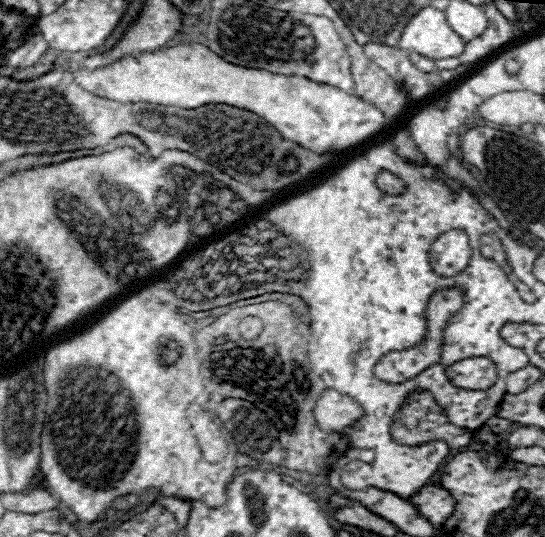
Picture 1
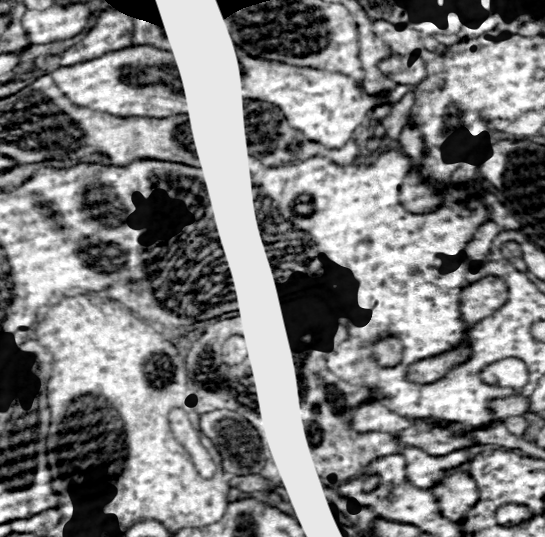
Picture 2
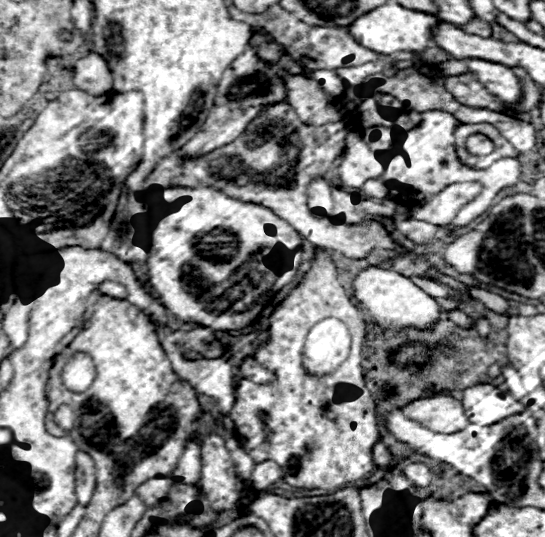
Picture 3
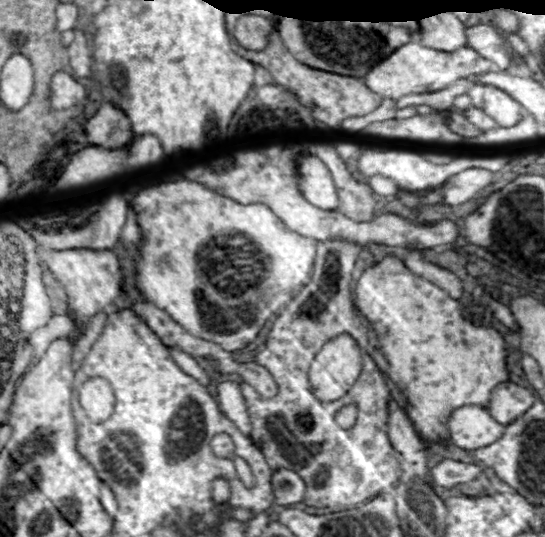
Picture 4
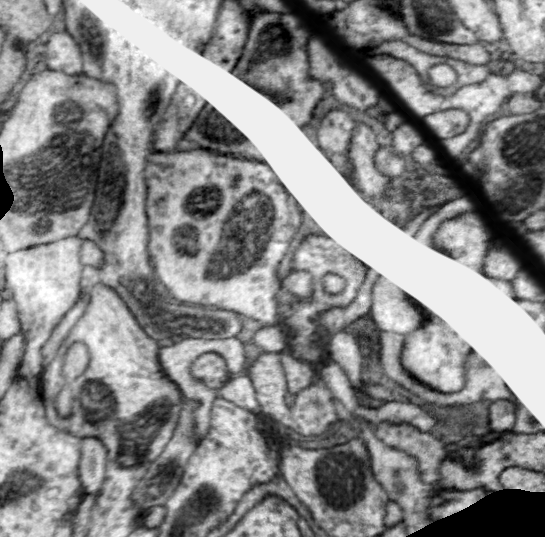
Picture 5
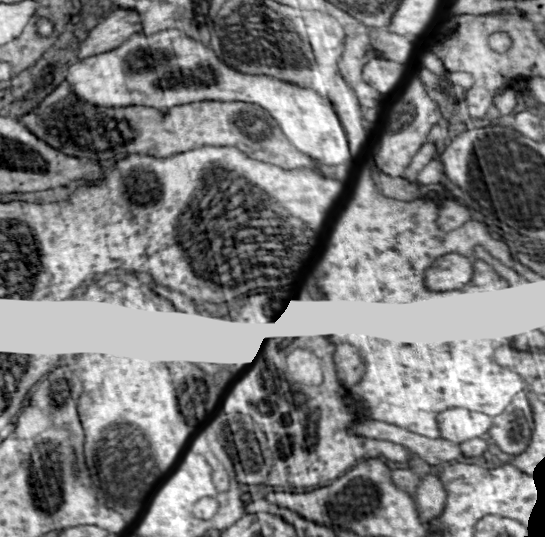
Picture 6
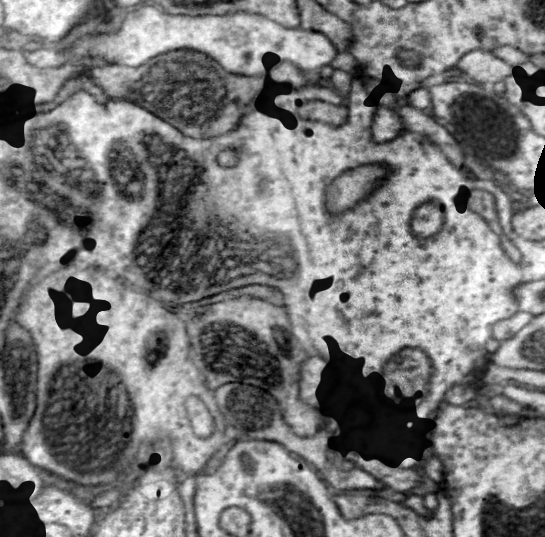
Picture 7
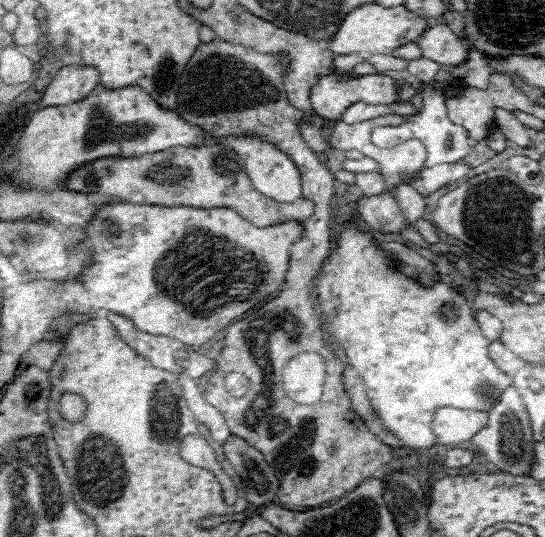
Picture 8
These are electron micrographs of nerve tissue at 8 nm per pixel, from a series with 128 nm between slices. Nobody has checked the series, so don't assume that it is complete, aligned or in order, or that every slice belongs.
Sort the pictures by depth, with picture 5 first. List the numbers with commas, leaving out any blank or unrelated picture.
5, 3, 4, 8, 6, 2, 1, 7

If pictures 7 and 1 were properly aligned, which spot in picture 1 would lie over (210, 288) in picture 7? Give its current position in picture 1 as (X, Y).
(225, 306)

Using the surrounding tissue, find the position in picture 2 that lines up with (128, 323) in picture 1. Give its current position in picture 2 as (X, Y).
(122, 346)

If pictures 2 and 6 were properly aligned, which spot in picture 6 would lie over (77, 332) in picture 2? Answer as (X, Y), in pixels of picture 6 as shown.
(107, 360)

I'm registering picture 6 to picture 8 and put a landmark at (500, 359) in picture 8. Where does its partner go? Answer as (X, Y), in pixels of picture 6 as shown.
(506, 361)

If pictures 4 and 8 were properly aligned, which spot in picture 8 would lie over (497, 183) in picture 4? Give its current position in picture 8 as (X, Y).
(462, 185)

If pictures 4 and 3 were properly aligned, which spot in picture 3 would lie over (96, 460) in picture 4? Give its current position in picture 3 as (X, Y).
(73, 434)

